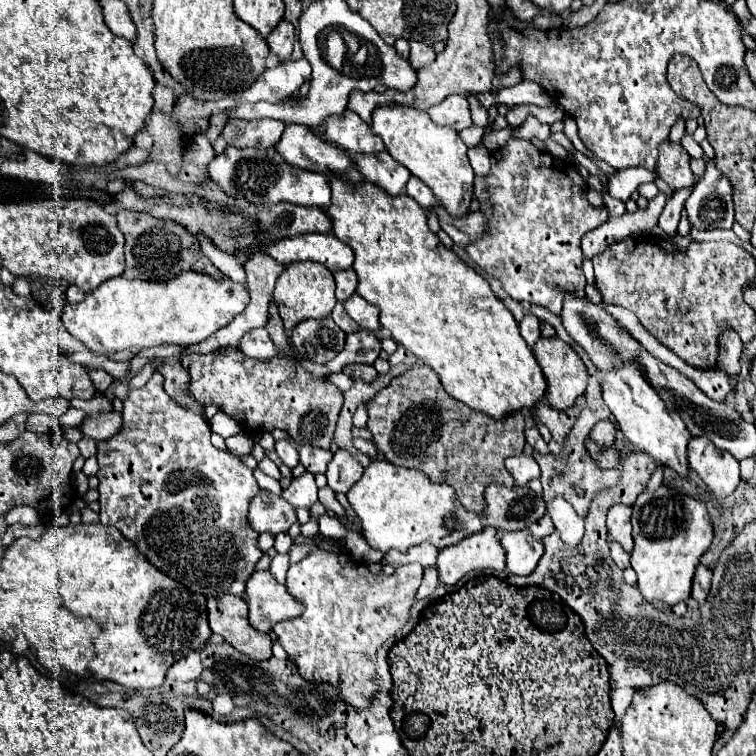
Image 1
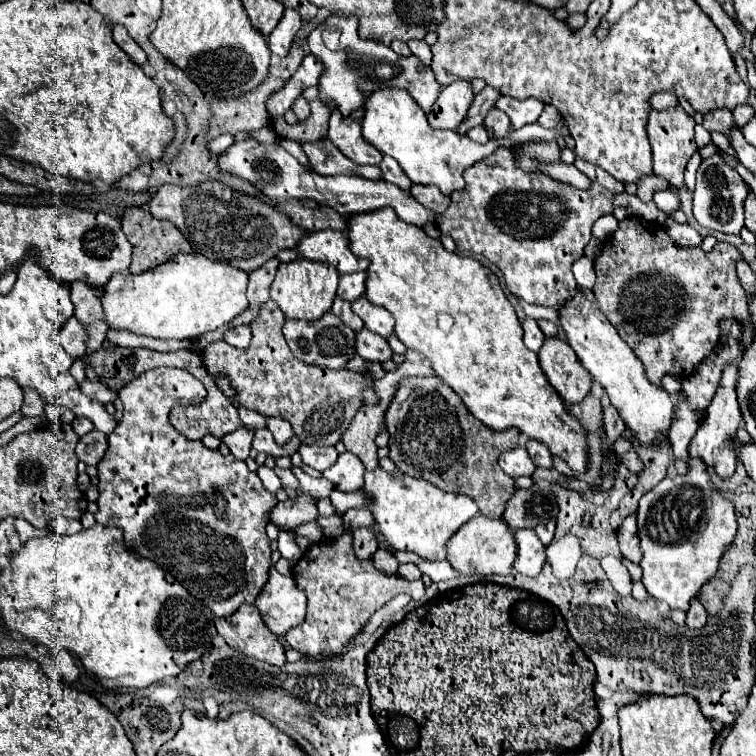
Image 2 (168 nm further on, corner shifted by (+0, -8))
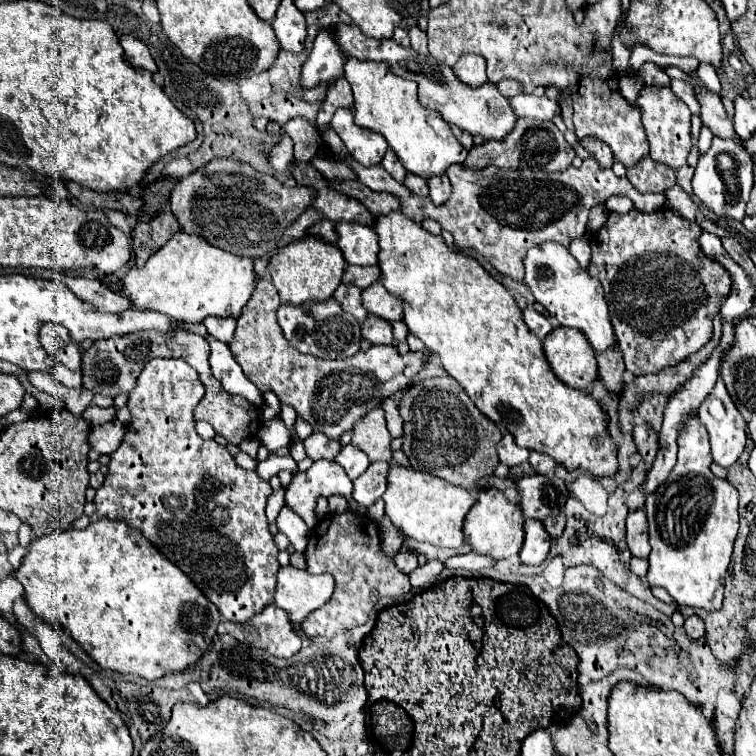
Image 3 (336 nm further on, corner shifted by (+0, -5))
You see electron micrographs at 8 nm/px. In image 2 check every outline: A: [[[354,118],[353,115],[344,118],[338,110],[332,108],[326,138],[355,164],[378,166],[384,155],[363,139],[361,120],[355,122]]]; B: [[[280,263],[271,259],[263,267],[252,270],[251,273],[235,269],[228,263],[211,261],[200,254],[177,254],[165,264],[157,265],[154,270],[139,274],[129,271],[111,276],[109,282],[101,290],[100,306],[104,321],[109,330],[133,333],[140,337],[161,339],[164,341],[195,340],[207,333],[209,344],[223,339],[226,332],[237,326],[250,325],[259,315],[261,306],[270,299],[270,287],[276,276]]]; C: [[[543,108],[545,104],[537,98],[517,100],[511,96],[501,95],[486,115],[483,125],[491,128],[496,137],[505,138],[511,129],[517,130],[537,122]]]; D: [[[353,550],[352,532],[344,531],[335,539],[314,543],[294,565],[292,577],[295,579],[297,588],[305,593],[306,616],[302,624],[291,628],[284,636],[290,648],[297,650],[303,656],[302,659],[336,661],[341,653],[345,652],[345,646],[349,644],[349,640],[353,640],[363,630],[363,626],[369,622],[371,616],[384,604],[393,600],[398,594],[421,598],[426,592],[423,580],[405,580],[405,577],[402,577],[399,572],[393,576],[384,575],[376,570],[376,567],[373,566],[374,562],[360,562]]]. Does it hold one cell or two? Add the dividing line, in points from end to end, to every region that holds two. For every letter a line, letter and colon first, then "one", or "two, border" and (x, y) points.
A: one
B: two, border (248, 273), (245, 293), (247, 306), (229, 322), (205, 332)
C: two, border (494, 108), (500, 109), (507, 116), (512, 128)
D: one

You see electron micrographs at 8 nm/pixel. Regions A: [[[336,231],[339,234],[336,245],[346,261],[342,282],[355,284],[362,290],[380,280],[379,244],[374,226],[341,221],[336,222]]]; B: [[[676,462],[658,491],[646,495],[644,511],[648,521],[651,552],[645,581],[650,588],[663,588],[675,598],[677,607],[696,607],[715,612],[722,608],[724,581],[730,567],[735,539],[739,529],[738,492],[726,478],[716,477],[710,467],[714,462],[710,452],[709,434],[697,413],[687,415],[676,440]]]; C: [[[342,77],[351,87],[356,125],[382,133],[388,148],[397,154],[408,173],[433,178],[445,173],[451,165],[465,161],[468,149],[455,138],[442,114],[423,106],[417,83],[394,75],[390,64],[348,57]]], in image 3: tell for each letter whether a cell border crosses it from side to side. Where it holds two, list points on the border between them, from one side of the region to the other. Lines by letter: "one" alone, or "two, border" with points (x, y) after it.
A: two, border (346, 264), (362, 265), (377, 265)
B: one
C: one

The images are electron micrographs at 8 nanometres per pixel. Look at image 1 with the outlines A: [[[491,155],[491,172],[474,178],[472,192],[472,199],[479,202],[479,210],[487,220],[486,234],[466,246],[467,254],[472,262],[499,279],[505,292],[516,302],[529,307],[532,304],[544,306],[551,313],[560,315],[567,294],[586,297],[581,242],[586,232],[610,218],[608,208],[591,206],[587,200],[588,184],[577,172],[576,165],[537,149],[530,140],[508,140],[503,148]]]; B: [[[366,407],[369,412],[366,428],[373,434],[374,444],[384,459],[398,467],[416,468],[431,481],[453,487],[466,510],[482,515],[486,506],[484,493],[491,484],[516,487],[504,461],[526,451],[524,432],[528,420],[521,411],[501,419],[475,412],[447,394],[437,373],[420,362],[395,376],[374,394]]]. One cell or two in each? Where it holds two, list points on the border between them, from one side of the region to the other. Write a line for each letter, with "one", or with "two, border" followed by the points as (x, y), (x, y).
A: one
B: one

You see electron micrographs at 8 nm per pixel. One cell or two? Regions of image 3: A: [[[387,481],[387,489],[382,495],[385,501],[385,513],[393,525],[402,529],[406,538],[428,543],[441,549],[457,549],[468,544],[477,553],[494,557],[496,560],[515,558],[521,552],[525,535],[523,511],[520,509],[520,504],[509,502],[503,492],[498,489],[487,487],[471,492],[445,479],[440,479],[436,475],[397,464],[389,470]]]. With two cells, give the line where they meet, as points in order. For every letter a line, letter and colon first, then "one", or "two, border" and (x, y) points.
A: two, border (477, 491), (477, 498), (466, 513), (463, 522), (463, 534), (467, 543)

